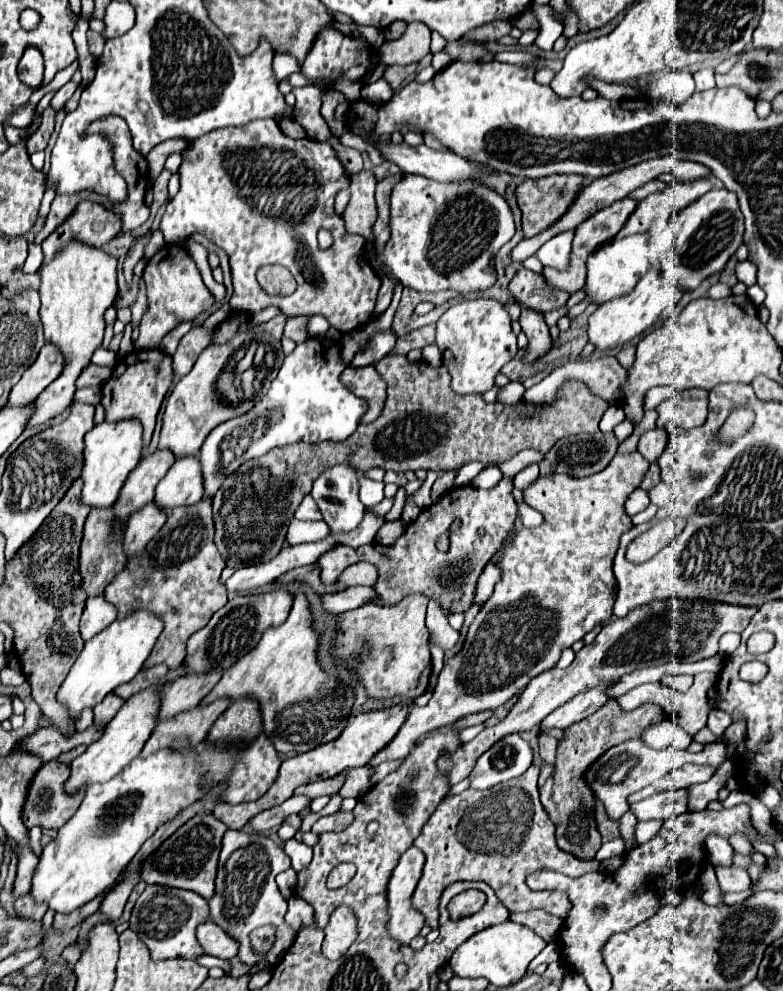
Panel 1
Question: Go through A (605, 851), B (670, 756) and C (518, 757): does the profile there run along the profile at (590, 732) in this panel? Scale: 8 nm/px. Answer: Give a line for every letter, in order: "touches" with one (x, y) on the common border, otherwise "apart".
A: touches (598, 850)
B: touches (597, 760)
C: apart

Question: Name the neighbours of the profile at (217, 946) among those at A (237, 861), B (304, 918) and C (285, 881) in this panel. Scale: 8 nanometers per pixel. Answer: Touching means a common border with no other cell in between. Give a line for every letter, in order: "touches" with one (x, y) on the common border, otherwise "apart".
A: touches (228, 935)
B: apart
C: apart

